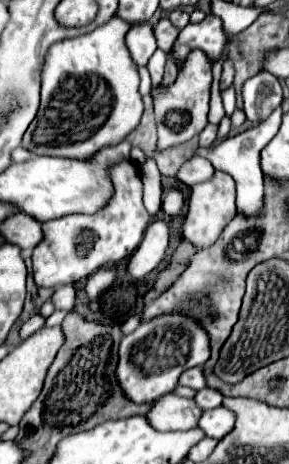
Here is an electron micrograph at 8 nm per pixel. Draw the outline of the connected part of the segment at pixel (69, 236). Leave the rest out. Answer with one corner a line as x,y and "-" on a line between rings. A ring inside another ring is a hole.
121,160
109,166
113,196
97,214
67,214
43,222
43,240
33,250
33,278
37,286
55,288
87,278
99,268
115,266
125,260
143,240
143,232
151,222
143,206
141,172
133,160

